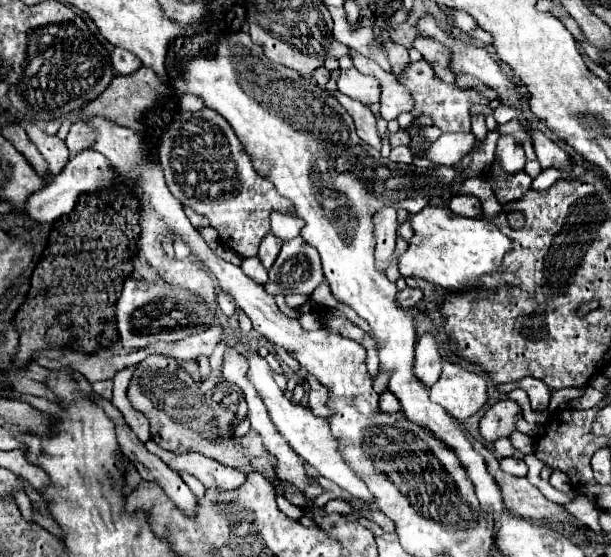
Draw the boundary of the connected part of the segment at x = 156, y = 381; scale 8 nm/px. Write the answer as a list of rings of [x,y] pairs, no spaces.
[[[150,354],[146,360],[142,360],[132,374],[128,400],[148,418],[152,440],[164,450],[200,452],[208,458],[218,460],[220,464],[238,468],[244,474],[260,472],[268,480],[276,478],[276,474],[272,474],[272,458],[264,454],[264,446],[260,446],[258,438],[254,448],[244,448],[242,444],[232,442],[230,430],[234,422],[234,412],[222,408],[212,398],[206,398],[200,386],[186,370],[182,370],[182,366],[174,358]]]

